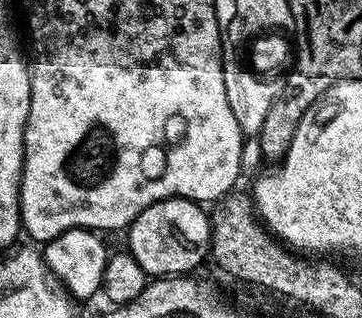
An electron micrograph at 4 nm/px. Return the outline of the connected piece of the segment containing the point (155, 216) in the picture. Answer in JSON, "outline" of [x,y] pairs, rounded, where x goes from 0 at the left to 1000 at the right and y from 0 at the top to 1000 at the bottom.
{"outline":[[[459,623],[442,635],[412,642],[362,698],[351,736],[348,783],[373,808],[378,830],[401,843],[412,868],[517,868],[561,824],[561,808],[575,808],[583,780],[583,701],[588,695],[580,670],[569,673],[564,651],[528,623]]]}

